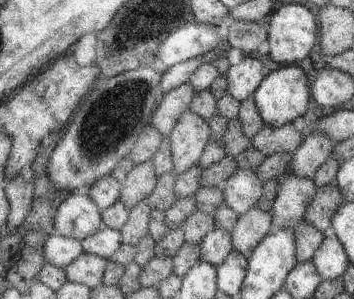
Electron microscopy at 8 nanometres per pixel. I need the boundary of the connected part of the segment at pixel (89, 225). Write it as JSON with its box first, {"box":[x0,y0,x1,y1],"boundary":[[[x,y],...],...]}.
{"box":[52,191,102,240],"boundary":[[[70,191],[56,207],[52,233],[82,240],[102,227],[101,209],[82,191]]]}

